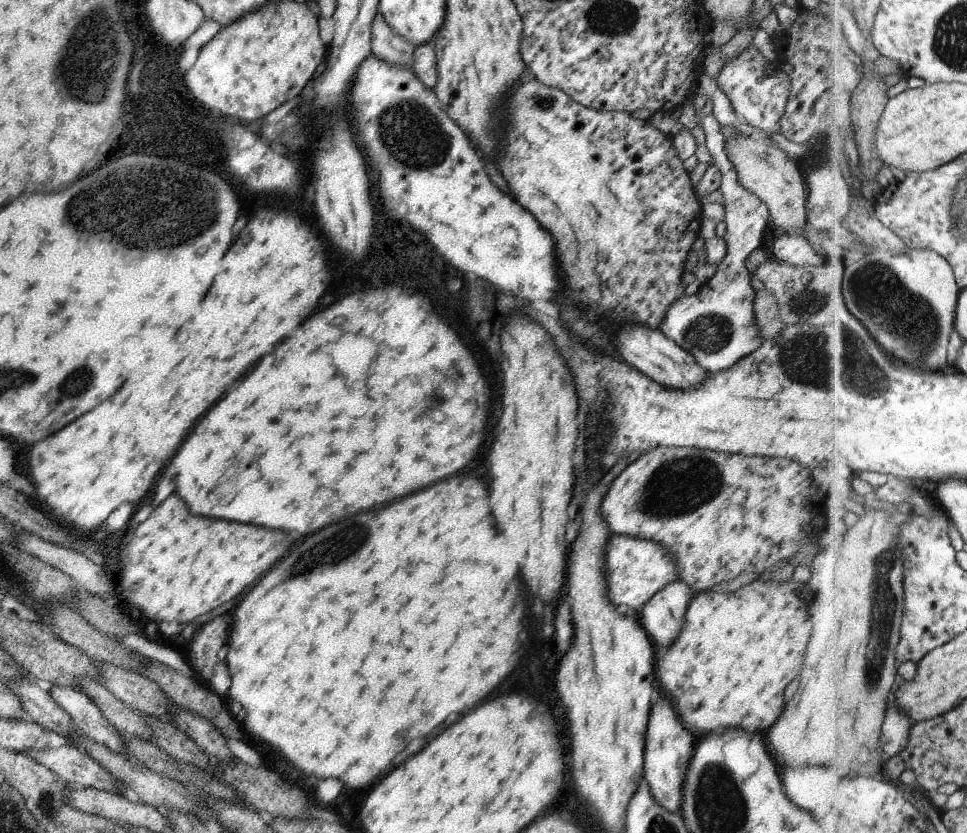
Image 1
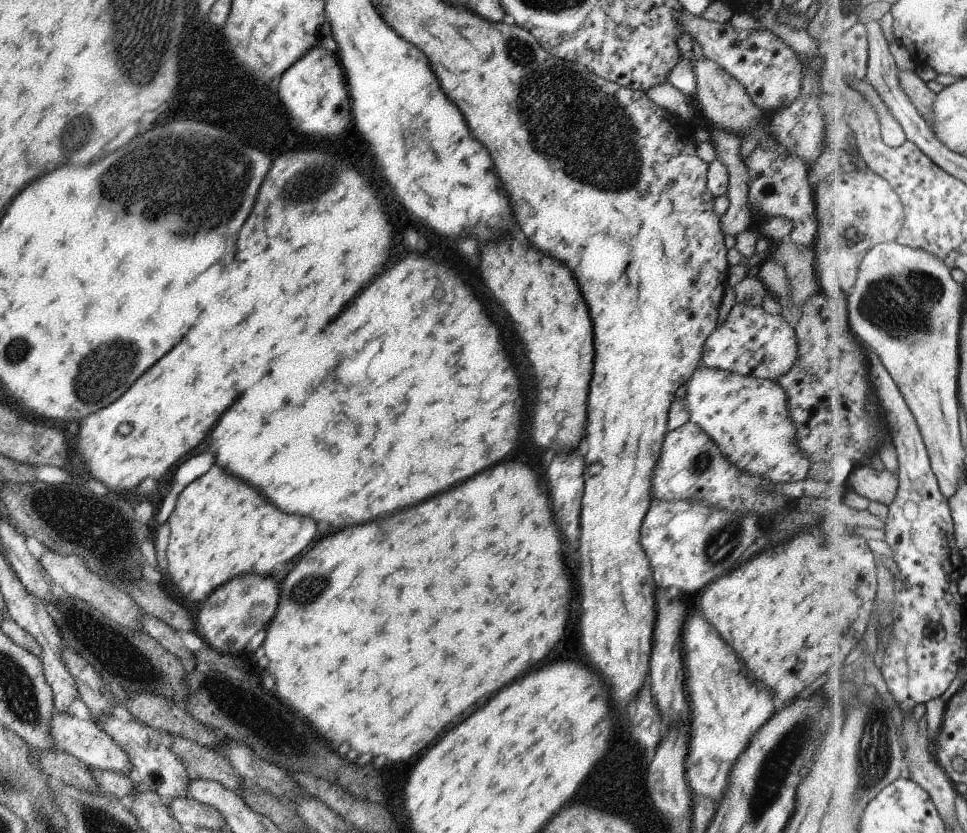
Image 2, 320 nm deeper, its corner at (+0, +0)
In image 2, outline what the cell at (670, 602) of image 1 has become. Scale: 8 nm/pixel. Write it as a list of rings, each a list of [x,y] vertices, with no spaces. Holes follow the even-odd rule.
[[[693,609],[689,612],[689,620],[683,623],[683,632],[681,632],[681,642],[683,642],[683,668],[684,670],[684,692],[689,698],[691,706],[691,716],[687,721],[688,747],[684,760],[685,778],[687,786],[691,790],[691,796],[701,795],[717,804],[723,794],[725,782],[727,782],[727,773],[729,764],[733,764],[735,756],[749,744],[751,736],[755,730],[761,726],[767,716],[773,712],[773,702],[767,689],[759,682],[749,678],[749,672],[745,670],[743,662],[737,658],[737,654],[723,644],[715,628],[707,621],[701,618],[701,615]]]

